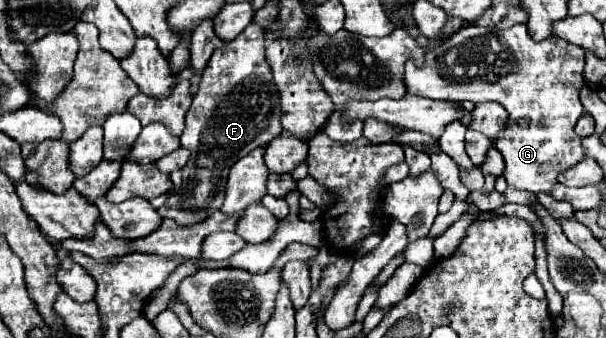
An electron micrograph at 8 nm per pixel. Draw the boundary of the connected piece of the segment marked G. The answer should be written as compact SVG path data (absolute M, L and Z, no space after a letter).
M515 24L505 30L467 26L461 28L457 34L453 34L449 40L441 42L441 48L429 50L425 54L423 68L415 68L413 62L407 62L405 86L409 94L431 100L453 100L453 102L471 100L475 104L481 102L501 104L509 112L509 122L507 130L493 140L493 146L505 158L505 180L511 188L537 194L549 192L557 184L559 172L583 160L581 138L575 136L573 132L577 120L583 116L583 104L579 100L579 92L583 86L583 66L585 66L585 50L553 36L543 42L535 42L529 36L525 24Z

